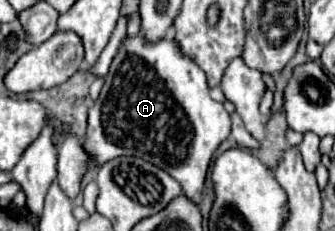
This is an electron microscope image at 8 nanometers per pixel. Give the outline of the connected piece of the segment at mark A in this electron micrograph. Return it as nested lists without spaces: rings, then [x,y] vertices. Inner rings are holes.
[[[137,35],[133,39],[127,37],[117,51],[117,57],[113,59],[101,95],[89,109],[89,127],[83,145],[97,165],[103,165],[105,161],[121,155],[145,159],[177,179],[183,187],[183,195],[195,201],[197,195],[205,193],[205,177],[211,157],[217,147],[229,137],[229,133],[231,117],[221,103],[211,99],[205,73],[201,73],[201,69],[193,61],[181,55],[173,39],[147,43],[141,35]]]

